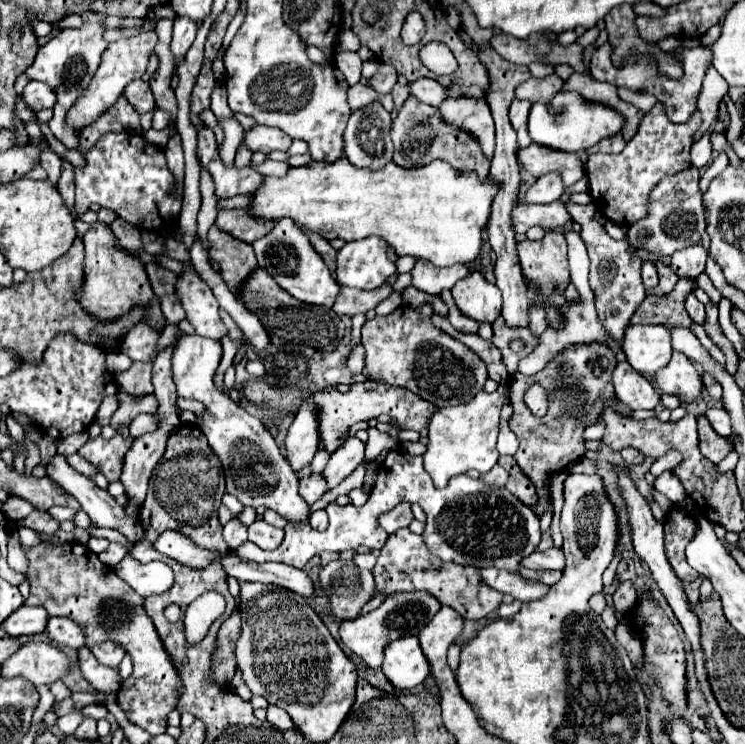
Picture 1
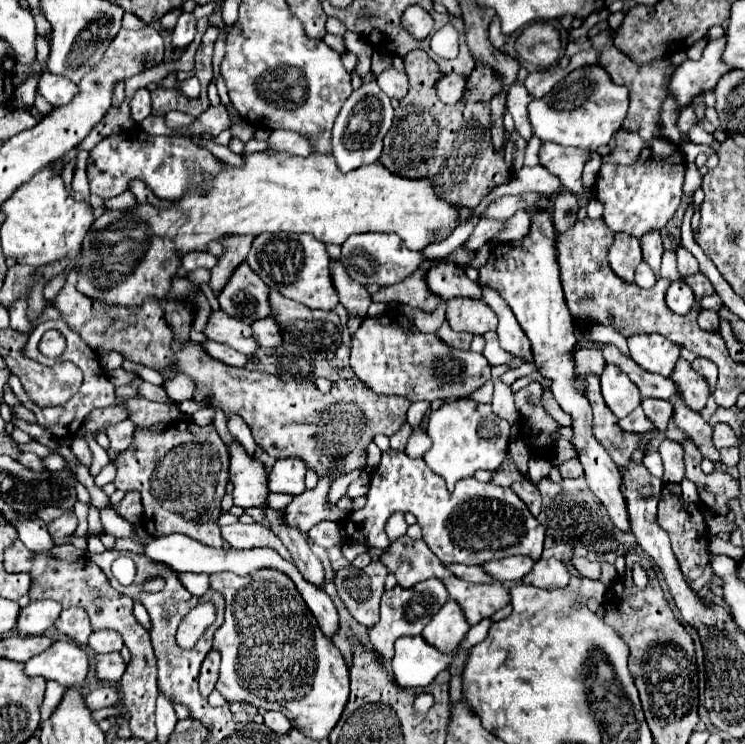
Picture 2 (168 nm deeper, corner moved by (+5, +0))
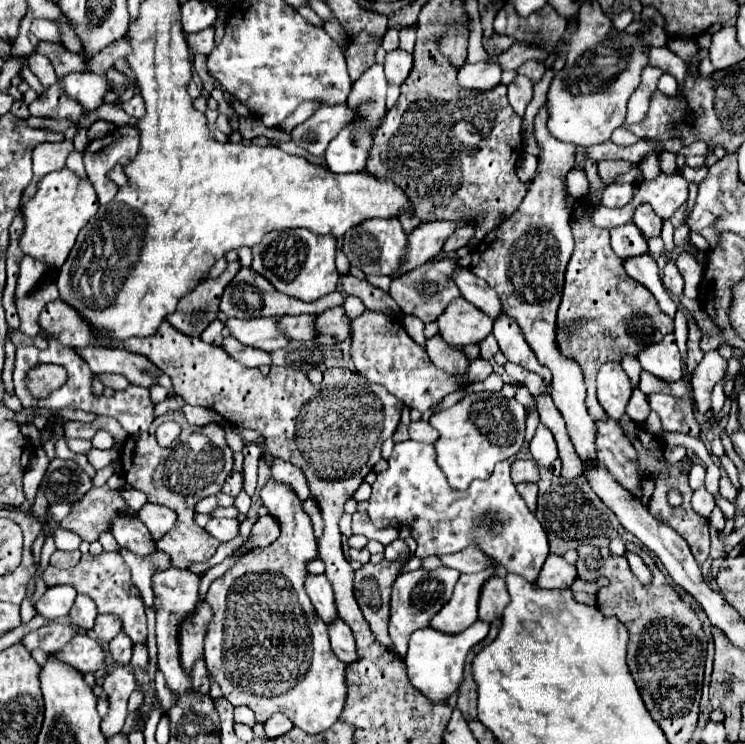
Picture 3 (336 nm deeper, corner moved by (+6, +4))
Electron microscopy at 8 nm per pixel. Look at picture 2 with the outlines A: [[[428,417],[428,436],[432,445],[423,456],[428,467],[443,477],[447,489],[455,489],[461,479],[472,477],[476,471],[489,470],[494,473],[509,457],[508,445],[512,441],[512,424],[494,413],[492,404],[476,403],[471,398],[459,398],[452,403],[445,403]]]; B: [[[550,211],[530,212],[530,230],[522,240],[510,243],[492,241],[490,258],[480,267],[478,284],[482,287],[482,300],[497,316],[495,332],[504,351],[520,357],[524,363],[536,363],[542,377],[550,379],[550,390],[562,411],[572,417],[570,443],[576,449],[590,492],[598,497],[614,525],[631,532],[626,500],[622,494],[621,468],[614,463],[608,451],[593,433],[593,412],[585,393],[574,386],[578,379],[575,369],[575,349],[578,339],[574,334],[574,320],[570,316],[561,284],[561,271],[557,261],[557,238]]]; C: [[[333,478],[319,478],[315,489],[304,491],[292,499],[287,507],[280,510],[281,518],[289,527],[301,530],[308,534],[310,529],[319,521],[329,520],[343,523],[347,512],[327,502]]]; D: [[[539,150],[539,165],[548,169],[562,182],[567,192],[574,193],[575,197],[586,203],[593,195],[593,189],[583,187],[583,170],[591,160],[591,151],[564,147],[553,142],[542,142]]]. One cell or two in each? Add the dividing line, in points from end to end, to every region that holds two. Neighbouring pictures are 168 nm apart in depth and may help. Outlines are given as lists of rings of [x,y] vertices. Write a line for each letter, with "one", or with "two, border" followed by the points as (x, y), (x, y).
A: one
B: two, border (482, 287), (485, 285), (493, 288), (509, 307), (529, 341), (533, 360)
C: one
D: one

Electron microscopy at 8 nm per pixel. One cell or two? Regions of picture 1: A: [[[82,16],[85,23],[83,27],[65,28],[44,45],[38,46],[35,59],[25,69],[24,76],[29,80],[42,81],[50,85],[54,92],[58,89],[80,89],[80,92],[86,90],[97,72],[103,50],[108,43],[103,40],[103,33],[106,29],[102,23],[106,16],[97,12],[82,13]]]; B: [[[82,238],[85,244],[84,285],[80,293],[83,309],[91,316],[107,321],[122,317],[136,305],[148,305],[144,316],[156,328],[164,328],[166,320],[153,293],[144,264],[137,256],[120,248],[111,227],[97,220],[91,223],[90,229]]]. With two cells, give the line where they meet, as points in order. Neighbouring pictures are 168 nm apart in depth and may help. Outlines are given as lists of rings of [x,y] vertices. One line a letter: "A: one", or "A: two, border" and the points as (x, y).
A: one
B: one

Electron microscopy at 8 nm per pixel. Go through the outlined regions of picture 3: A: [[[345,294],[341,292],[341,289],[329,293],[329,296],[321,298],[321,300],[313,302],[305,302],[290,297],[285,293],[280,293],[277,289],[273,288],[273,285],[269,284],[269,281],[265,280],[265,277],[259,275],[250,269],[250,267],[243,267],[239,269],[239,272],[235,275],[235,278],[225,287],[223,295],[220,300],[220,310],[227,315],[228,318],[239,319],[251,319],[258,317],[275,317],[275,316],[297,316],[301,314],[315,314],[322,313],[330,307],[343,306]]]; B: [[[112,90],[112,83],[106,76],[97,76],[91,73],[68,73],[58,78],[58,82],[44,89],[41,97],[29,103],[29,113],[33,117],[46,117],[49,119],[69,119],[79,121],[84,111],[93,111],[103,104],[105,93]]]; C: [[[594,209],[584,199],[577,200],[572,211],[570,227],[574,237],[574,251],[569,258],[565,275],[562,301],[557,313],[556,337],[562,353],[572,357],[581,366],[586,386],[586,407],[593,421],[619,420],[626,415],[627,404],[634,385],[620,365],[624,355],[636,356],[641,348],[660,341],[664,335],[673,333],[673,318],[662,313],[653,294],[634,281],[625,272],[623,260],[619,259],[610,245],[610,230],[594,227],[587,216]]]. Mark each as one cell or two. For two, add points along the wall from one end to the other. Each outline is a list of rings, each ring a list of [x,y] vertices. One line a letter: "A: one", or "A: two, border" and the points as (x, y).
A: one
B: two, border (58, 82), (61, 90), (67, 96), (76, 100), (85, 110)
C: two, border (619, 362), (604, 362), (595, 375), (596, 398), (610, 417)

